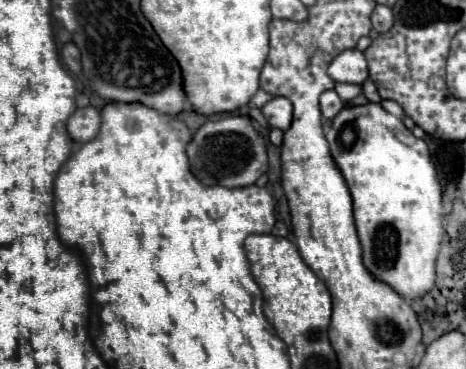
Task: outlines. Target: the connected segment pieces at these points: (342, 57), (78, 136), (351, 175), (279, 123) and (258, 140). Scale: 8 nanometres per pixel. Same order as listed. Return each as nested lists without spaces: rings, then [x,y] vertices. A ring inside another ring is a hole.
[[[358,49],[342,51],[328,67],[328,75],[336,83],[364,83],[368,77],[368,63]]]
[[[94,107],[76,109],[68,119],[68,133],[76,143],[86,143],[96,137],[100,129],[100,113]]]
[[[378,103],[362,107],[346,107],[336,115],[326,133],[330,155],[340,169],[352,195],[356,229],[362,245],[364,267],[382,283],[390,285],[404,299],[424,297],[436,281],[436,257],[442,241],[442,191],[436,167],[424,139],[416,139],[402,119],[386,113]]]
[[[274,97],[262,107],[262,115],[268,119],[270,127],[286,131],[292,125],[292,103],[286,97]]]
[[[248,113],[230,115],[218,121],[206,121],[186,145],[186,155],[192,175],[202,185],[222,185],[228,189],[248,187],[254,185],[262,173],[268,171],[266,141],[252,127],[252,117]]]

